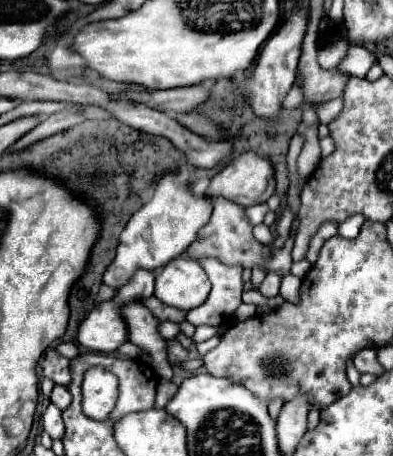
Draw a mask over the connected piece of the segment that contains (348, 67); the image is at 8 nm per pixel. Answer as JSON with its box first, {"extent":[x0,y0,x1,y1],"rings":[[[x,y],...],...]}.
{"extent":[337,46,377,76],"rings":[[[349,46],[345,58],[337,64],[337,72],[345,72],[345,76],[365,76],[371,64],[377,62],[373,54],[369,54],[365,48]]]}

